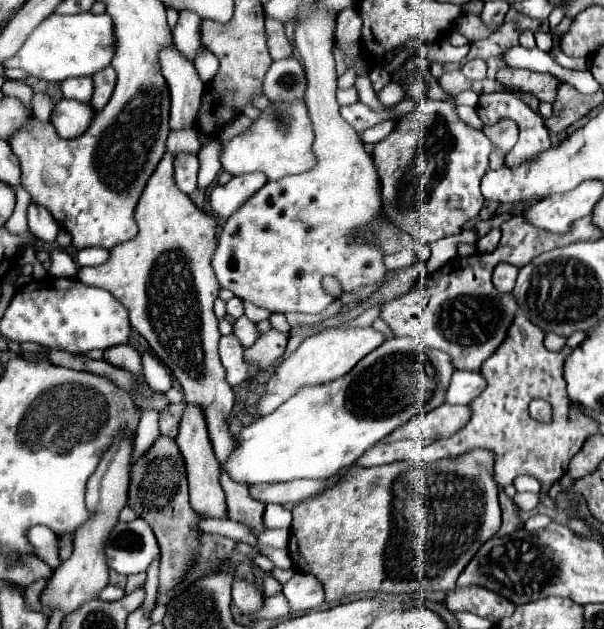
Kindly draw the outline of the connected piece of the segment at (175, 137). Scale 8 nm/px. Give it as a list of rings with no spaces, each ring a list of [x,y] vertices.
[[[187,128],[187,130],[173,130],[167,138],[167,150],[171,154],[179,154],[179,152],[193,152],[197,154],[201,148],[201,142],[197,138],[197,130],[195,128]]]

